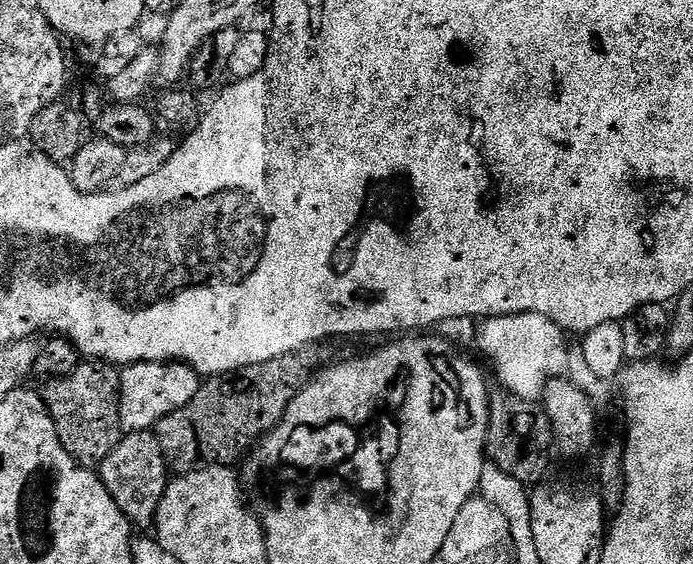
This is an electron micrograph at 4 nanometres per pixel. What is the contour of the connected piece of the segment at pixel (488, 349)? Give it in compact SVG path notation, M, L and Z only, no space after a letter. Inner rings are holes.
M522 312L508 316L490 317L482 324L483 333L489 337L495 333L495 328L505 328L505 344L490 342L480 349L480 352L482 356L485 355L492 362L495 381L506 387L507 392L516 395L519 400L526 402L526 400L541 399L549 381L561 379L568 372L571 363L569 363L567 335L548 316L538 312Z

